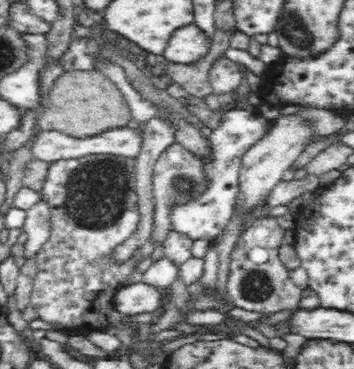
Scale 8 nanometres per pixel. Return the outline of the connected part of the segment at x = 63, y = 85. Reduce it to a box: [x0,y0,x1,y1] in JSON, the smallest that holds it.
[36,72,134,139]

